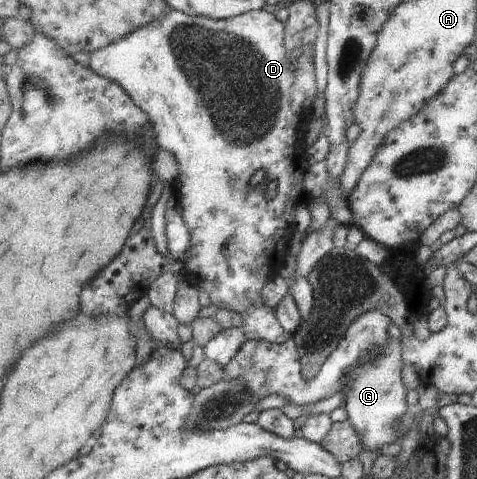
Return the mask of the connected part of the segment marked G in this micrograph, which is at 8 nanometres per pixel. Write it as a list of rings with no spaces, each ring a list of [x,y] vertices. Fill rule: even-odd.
[[[390,339],[390,345],[384,349],[384,355],[380,359],[376,359],[372,365],[362,365],[358,369],[354,369],[354,373],[350,373],[346,377],[346,385],[343,389],[346,395],[344,401],[344,410],[350,423],[354,425],[356,433],[362,439],[364,450],[372,453],[378,451],[382,445],[396,443],[398,441],[400,428],[400,419],[408,412],[408,403],[406,403],[406,395],[408,389],[402,381],[402,367],[404,367],[404,347],[402,341]]]

